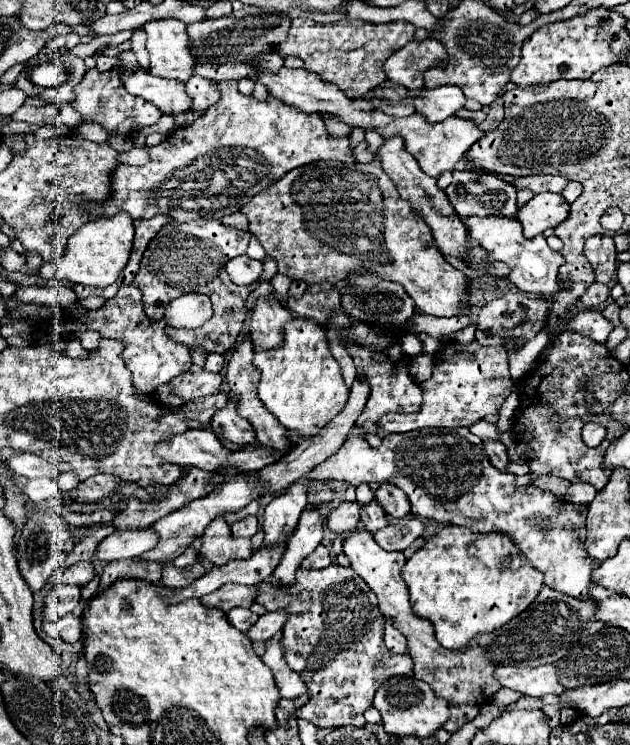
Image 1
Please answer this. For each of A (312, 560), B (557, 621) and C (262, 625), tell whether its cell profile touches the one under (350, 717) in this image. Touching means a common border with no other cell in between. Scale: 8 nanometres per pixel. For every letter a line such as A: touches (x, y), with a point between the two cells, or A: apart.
A: touches (315, 569)
B: touches (370, 590)
C: touches (288, 614)

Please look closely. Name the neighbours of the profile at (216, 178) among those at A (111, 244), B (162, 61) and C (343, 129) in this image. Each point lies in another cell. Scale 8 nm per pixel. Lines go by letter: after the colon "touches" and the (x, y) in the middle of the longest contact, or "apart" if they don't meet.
A: touches (115, 214)
B: apart
C: touches (328, 132)

